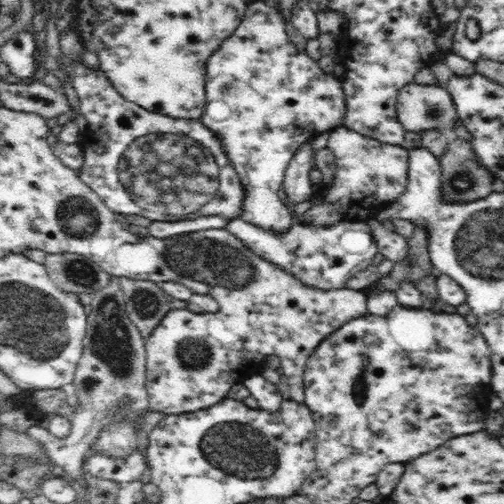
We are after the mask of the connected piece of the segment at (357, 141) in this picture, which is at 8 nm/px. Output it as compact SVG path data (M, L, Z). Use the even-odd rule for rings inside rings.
M344 127L329 132L327 148L332 150L334 157L336 157L337 169L334 174L333 185L325 188L325 190L320 188L320 190L313 192L310 198L311 207L300 217L300 219L304 218L310 221L305 226L322 228L322 226L334 226L334 224L340 224L344 221L360 221L363 218L373 216L381 206L390 204L398 196L402 196L407 184L409 168L407 148L384 144Z

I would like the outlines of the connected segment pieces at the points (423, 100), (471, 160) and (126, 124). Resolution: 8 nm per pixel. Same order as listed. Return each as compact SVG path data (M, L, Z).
M411 83L399 91L397 116L408 132L452 129L458 121L456 104L442 86Z
M457 137L439 157L441 165L441 197L450 205L474 202L492 193L494 178L478 165L472 146Z
M66 59L62 66L78 94L80 113L87 121L82 141L84 165L77 173L80 180L96 192L112 212L138 215L160 222L190 220L193 216L218 215L228 220L242 217L242 204L246 196L244 183L228 159L220 137L211 132L201 120L176 122L176 118L149 112L139 104L128 102L115 90L102 69L89 68L83 61Z

